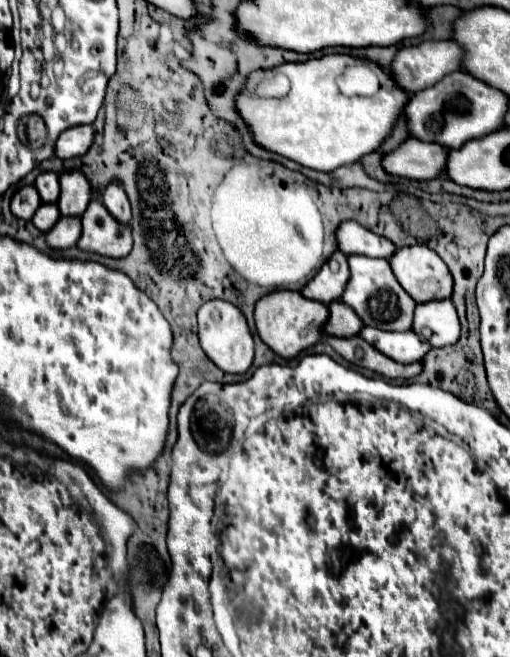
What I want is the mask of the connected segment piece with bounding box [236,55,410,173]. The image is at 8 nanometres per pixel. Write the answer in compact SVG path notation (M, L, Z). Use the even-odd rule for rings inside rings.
M324 55L320 59L308 59L306 63L286 63L280 65L276 69L272 69L274 73L284 73L290 79L290 91L288 97L284 99L236 99L236 107L240 111L240 115L244 117L244 121L250 125L254 139L278 153L284 155L292 161L298 161L304 167L316 169L316 171L324 171L330 173L342 165L350 165L360 161L364 155L376 151L384 139L392 133L398 117L404 113L406 103L410 101L408 91L394 79L394 75L390 75L390 71L386 67L380 67L376 61L370 61L366 57L354 57L354 55ZM350 61L360 61L360 63L368 63L372 67L376 67L378 79L380 79L380 91L372 97L346 97L340 89L336 79L344 75L346 67Z

